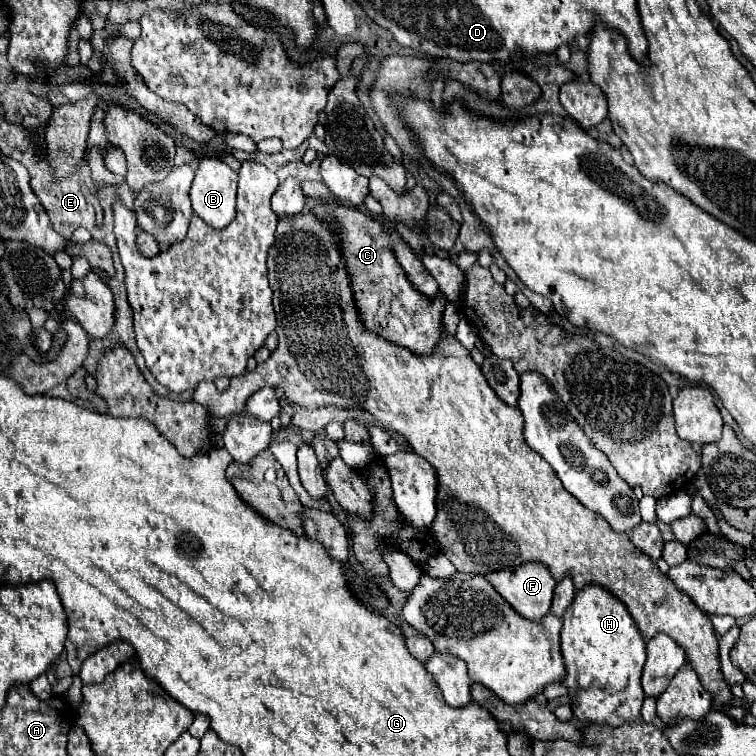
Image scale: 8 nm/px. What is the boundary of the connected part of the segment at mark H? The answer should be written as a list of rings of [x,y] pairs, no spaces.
[[[587,585],[575,593],[573,603],[563,613],[561,651],[567,667],[563,685],[569,687],[573,715],[577,715],[581,721],[599,723],[599,725],[601,723],[621,725],[623,722],[634,721],[641,717],[639,711],[645,697],[641,689],[641,671],[647,659],[645,637],[639,633],[627,607],[617,597],[613,597],[613,593],[601,591],[601,587],[597,585]]]

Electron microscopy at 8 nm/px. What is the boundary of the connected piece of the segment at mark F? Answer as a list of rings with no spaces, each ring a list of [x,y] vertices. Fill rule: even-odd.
[[[525,563],[519,569],[503,569],[487,575],[489,583],[501,593],[509,605],[527,619],[541,619],[549,613],[555,579],[545,563]]]

